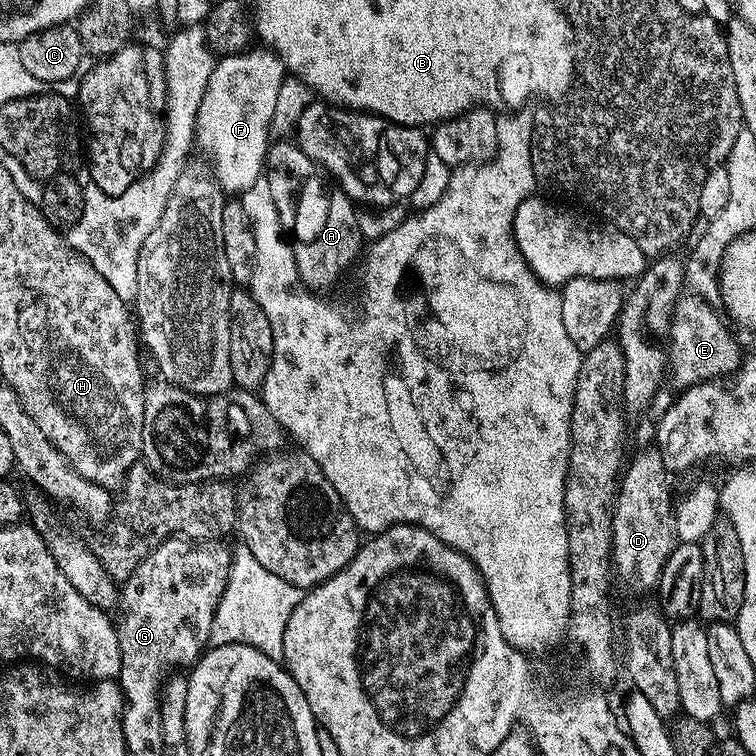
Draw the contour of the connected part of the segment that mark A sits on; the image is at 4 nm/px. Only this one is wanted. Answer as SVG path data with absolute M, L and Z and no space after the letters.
M280 138L277 144L269 143L262 178L270 186L274 210L278 210L280 227L291 243L302 282L313 290L324 290L320 288L330 287L361 255L357 209L339 184L300 149L299 143L289 140Z

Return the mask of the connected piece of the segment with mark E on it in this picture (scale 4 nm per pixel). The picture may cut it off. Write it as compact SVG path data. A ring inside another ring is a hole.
M695 294L681 295L676 301L676 312L672 315L672 326L666 336L670 341L670 380L677 384L677 389L683 390L706 380L727 377L727 372L735 373L742 363L735 338L720 321L721 313L716 313L714 309L711 303Z

